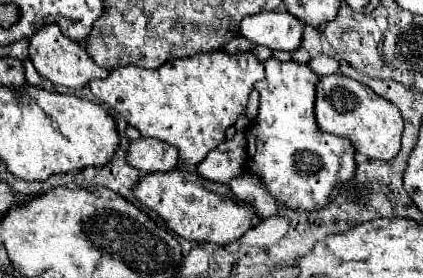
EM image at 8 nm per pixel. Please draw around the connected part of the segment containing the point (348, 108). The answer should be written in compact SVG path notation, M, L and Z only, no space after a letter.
M342 74L320 78L316 88L316 120L324 132L348 138L356 152L366 154L370 160L392 160L400 150L400 136L404 128L400 110L354 78Z

